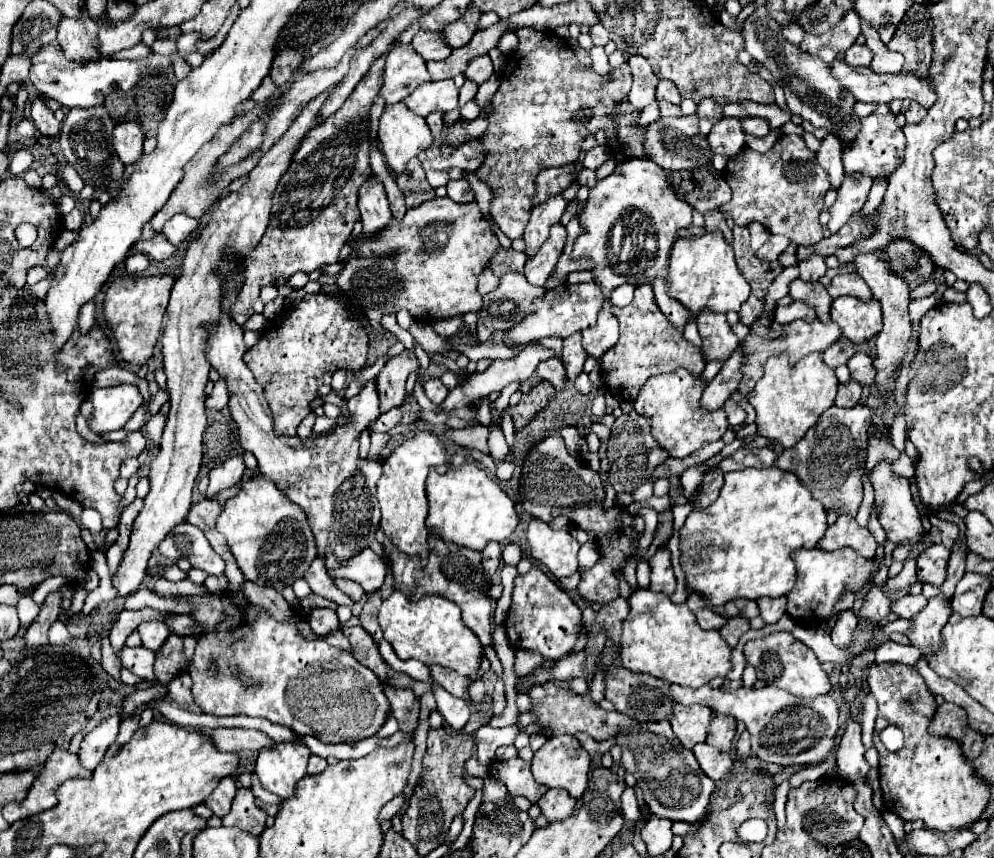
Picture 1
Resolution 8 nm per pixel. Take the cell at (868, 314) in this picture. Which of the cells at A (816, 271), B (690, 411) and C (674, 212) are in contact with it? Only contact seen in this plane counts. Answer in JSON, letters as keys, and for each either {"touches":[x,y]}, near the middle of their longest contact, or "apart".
{"A":"apart","B":"apart","C":"apart"}

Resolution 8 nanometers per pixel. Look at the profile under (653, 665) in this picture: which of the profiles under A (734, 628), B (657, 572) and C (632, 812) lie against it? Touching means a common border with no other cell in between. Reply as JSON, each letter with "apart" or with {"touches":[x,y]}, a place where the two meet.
{"A":{"touches":[724,639]},"B":{"touches":[659,591]},"C":"apart"}

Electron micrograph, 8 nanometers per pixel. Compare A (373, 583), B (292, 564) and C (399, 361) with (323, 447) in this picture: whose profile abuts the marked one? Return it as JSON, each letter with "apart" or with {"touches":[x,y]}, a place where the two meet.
{"A":{"touches":[338,557]},"B":{"touches":[292,503]},"C":{"touches":[377,394]}}

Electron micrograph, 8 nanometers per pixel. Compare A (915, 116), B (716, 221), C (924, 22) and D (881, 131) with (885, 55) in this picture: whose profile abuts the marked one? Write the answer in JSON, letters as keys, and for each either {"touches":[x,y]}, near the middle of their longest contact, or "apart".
{"A":"apart","B":"apart","C":{"touches":[898,53]},"D":"apart"}

